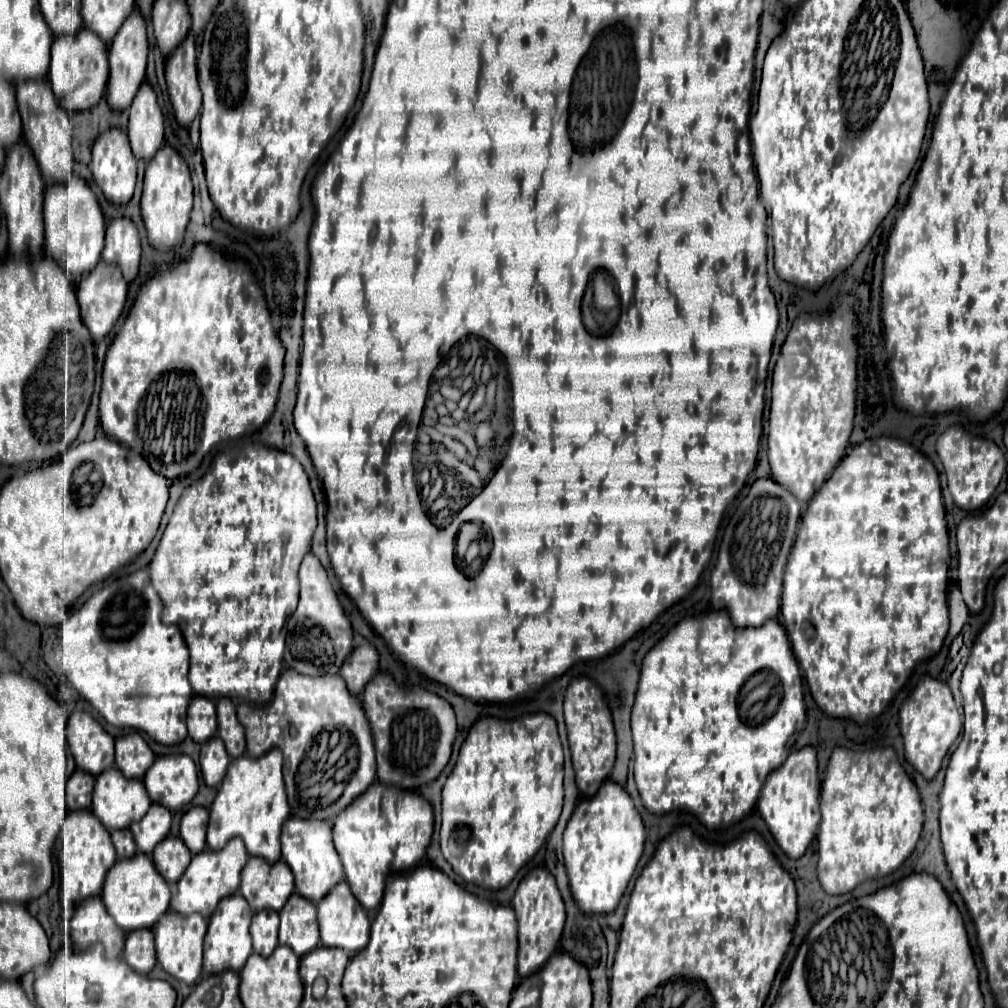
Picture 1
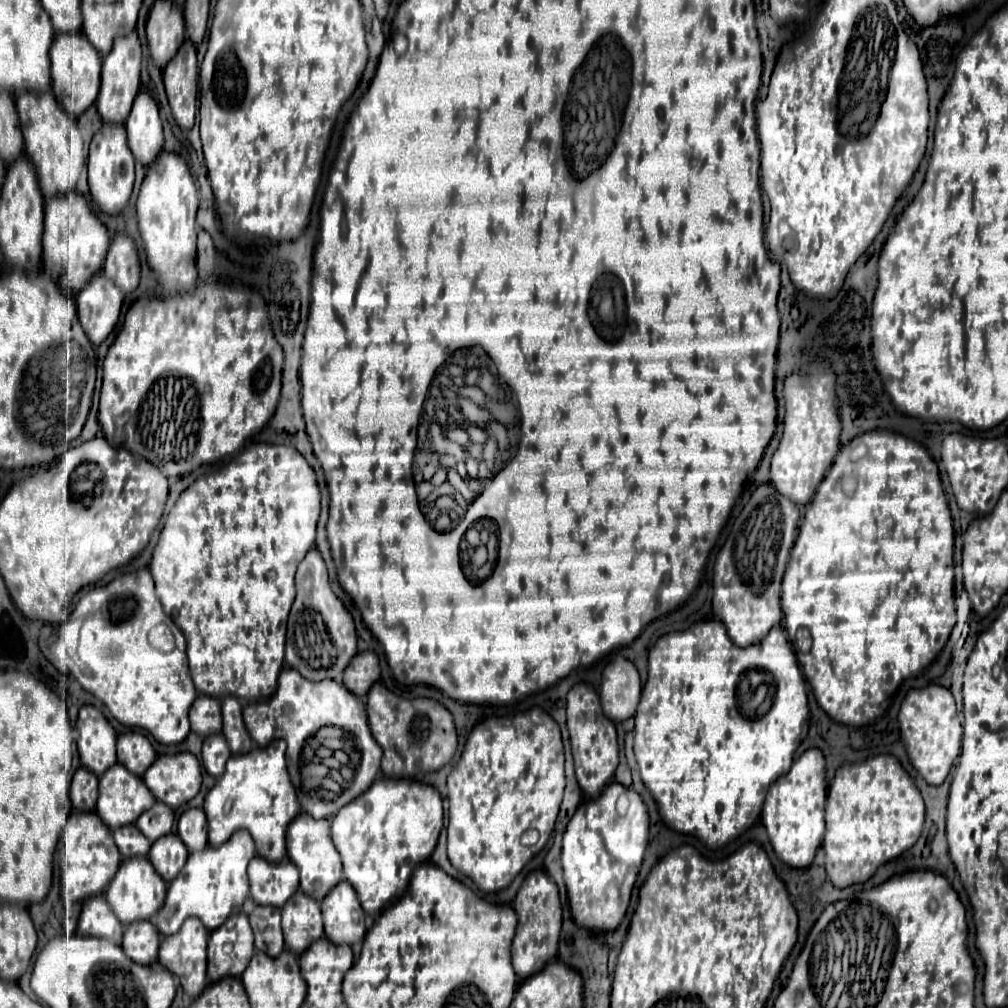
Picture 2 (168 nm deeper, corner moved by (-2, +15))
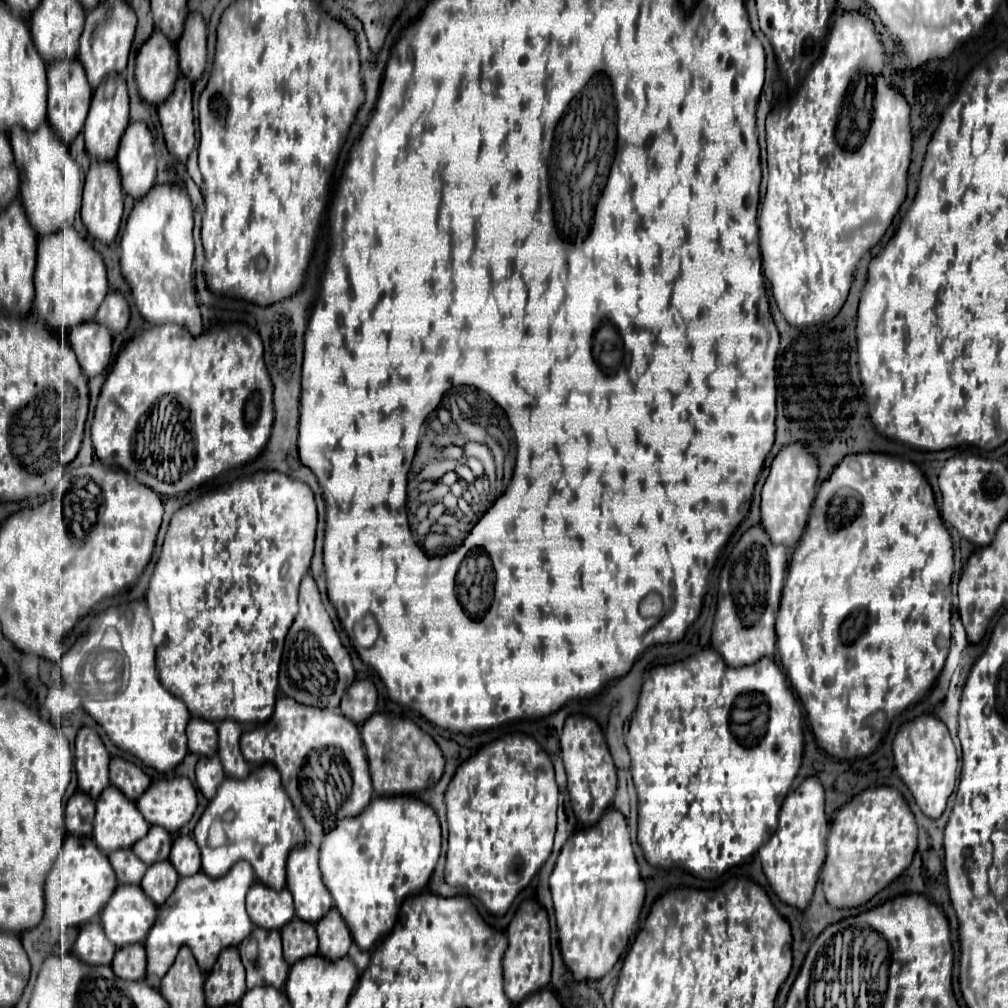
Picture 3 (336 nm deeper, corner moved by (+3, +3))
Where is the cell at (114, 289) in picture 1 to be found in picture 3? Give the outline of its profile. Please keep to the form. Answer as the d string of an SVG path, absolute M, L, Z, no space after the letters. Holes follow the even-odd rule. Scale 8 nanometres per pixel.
M94 321L88 325L78 325L70 331L68 341L78 357L82 373L88 379L100 375L108 367L112 353L112 333L108 333L104 325Z

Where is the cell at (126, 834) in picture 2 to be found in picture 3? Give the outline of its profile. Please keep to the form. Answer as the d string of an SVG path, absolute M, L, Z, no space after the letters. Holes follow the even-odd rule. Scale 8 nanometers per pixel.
M118 849L116 853L110 853L108 859L120 885L140 885L146 865L132 853L132 849Z

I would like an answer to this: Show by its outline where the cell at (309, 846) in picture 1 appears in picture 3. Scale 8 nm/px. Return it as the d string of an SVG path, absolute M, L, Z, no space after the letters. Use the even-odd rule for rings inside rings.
M312 843L294 849L288 857L286 887L294 897L296 917L306 923L318 923L332 907L332 897L320 881L318 849Z

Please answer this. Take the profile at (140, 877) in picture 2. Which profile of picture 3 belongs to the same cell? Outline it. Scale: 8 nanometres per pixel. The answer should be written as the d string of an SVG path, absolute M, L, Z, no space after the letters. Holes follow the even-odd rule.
M118 885L100 915L102 929L116 947L144 943L154 921L156 905L144 897L138 885Z

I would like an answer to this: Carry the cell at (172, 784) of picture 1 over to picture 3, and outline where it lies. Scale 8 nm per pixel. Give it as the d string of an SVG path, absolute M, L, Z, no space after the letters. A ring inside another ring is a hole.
M188 777L160 779L148 787L148 793L144 793L144 797L140 797L140 801L136 801L136 805L150 825L160 825L166 831L176 833L192 819L192 815L196 811L196 789Z

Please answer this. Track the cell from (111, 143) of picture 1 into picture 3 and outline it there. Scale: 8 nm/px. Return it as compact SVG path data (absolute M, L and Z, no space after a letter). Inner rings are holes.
M92 161L86 173L80 213L84 227L96 241L110 245L116 239L122 223L122 199L124 193L120 189L120 173L116 173L116 165L112 161Z

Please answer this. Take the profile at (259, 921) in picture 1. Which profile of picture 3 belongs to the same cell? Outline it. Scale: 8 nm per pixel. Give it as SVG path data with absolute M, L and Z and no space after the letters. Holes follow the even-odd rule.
M256 927L252 935L238 947L242 965L246 969L246 987L274 987L282 989L288 977L290 965L282 957L282 941L278 931L266 931ZM248 941L256 943L256 957L248 957Z

